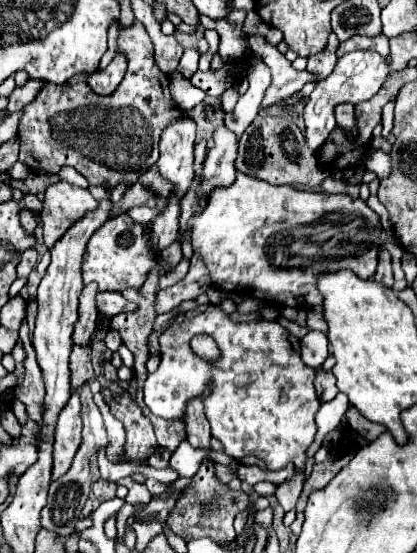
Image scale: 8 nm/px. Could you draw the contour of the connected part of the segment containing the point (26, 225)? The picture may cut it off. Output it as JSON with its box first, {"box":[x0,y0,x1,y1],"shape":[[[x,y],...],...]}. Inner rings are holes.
{"box":[19,209,37,233],"shape":[[[23,209],[19,213],[19,220],[23,229],[27,233],[33,233],[37,226],[37,221],[33,217],[32,213],[27,209]]]}

